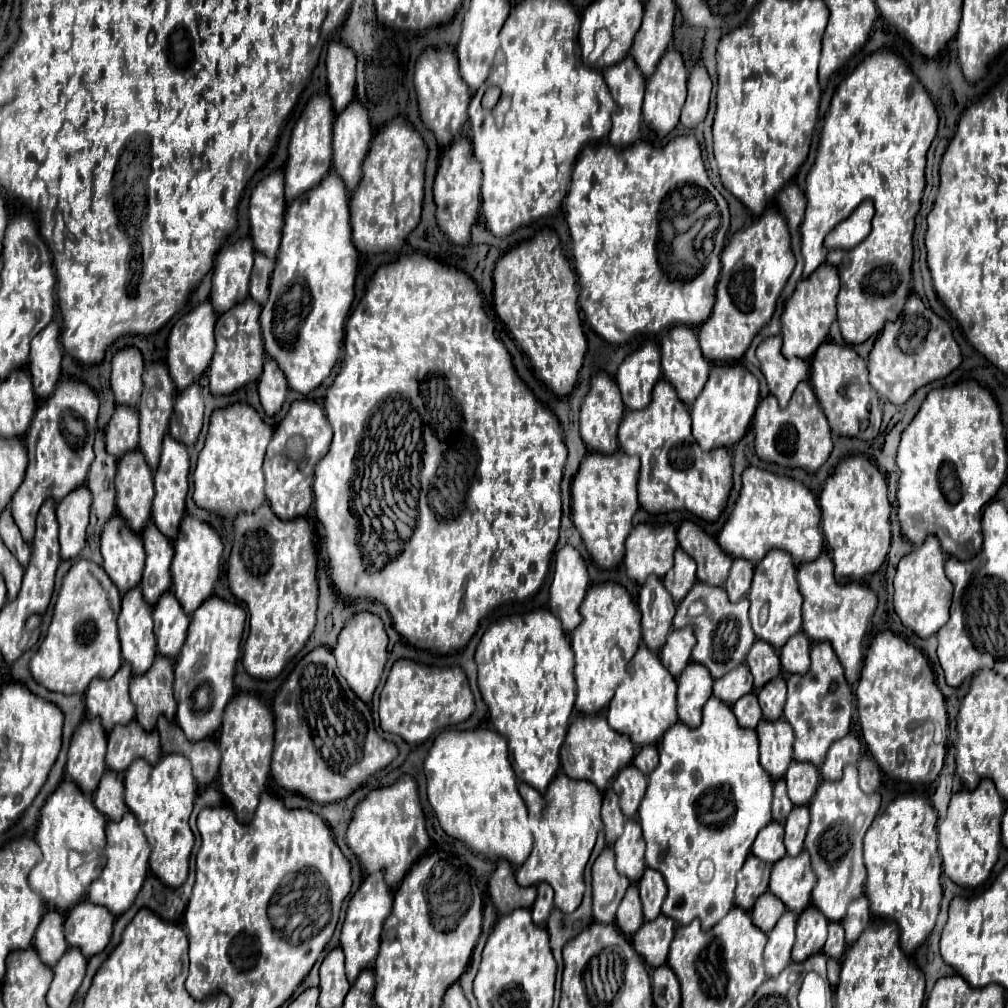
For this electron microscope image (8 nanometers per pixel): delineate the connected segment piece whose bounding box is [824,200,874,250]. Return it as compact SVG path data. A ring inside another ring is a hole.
M864 200L850 218L840 222L824 242L824 248L828 250L852 250L856 248L868 234L870 234L870 222L874 218L874 202Z

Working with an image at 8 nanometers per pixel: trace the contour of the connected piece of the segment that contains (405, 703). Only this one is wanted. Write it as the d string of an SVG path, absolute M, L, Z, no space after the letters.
M400 658L390 668L386 684L380 692L380 726L386 732L402 736L410 744L428 740L444 726L464 722L474 712L474 696L460 666L438 668Z

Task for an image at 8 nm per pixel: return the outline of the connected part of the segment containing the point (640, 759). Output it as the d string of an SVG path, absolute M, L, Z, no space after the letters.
M646 744L638 750L638 754L634 756L634 766L638 766L638 770L642 770L644 774L650 774L650 770L658 764L658 746L656 744Z

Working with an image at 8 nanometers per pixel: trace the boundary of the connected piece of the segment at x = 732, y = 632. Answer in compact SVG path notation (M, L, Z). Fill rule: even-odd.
M696 582L692 586L692 590L688 592L688 596L678 604L678 612L674 616L674 628L680 628L680 626L694 626L696 628L698 642L692 650L692 660L704 664L710 670L712 678L720 678L722 674L726 674L734 666L738 666L738 662L746 660L746 654L756 640L756 634L752 632L752 626L748 620L748 606L750 606L750 602L746 596L742 596L738 602L732 602L726 596L724 588L714 588L704 582ZM696 598L706 600L708 610L706 610L706 614L692 618L692 616L688 616L688 606Z

